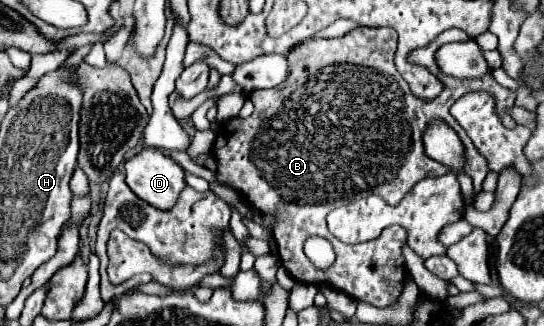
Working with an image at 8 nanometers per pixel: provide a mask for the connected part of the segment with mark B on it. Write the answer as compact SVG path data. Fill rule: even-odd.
M357 28L341 38L317 38L303 42L301 46L291 48L287 54L289 62L289 76L281 88L267 88L267 90L255 90L255 112L241 120L233 118L225 124L219 126L217 138L215 138L215 158L219 164L219 180L225 180L231 184L235 190L241 190L245 200L253 204L257 210L273 210L275 214L281 216L279 226L275 228L275 242L279 250L281 264L287 268L287 272L297 280L297 282L307 282L307 284L329 284L345 294L349 294L355 300L369 302L377 308L385 308L393 304L405 282L405 258L401 254L401 248L407 240L405 228L397 225L386 227L379 238L365 242L365 244L337 244L337 238L327 230L325 216L337 206L343 204L351 198L361 198L361 196L371 196L377 194L385 198L391 204L399 204L403 196L423 178L431 176L441 176L449 172L445 166L437 164L435 160L425 156L425 150L421 146L421 136L423 130L429 126L433 120L441 120L447 126L451 126L467 152L469 158L469 174L473 176L473 187L475 195L481 192L481 182L485 180L489 166L487 160L477 152L465 130L457 124L457 120L449 114L449 106L461 98L465 92L471 90L491 90L491 94L497 100L497 112L507 128L515 128L517 122L511 118L509 110L515 102L515 92L499 86L493 78L493 74L485 74L477 80L453 80L451 76L445 76L439 66L435 64L435 52L447 42L457 42L457 40L467 40L469 36L457 28L447 30L445 34L437 36L431 44L425 48L417 50L415 64L425 66L431 74L441 76L445 90L439 98L433 102L423 102L415 98L407 86L407 82L401 78L401 74L395 68L393 54L397 46L397 32L393 28ZM309 236L325 236L337 254L335 264L323 272L313 266L313 262L305 256L303 244Z

